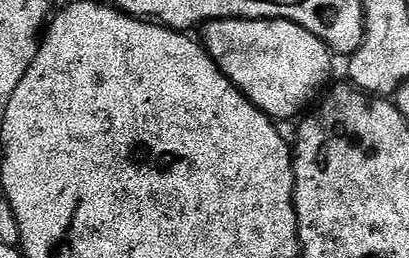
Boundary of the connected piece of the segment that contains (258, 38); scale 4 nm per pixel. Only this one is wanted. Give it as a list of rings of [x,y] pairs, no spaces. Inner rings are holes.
[[[211,19],[205,24],[204,30],[204,47],[213,61],[269,118],[292,117],[298,112],[301,114],[307,108],[306,103],[330,77],[333,52],[316,34],[302,29],[300,25],[288,19]]]

